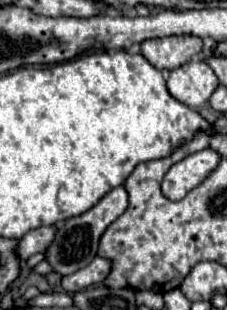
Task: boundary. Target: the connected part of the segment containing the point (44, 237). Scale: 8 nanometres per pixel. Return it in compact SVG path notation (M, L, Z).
M51 225L51 227L33 229L27 235L23 235L21 241L19 241L19 255L21 255L21 259L27 259L27 257L31 257L35 253L45 251L45 247L49 247L49 243L53 243L55 233L57 233L57 227Z

